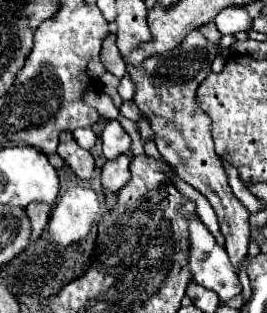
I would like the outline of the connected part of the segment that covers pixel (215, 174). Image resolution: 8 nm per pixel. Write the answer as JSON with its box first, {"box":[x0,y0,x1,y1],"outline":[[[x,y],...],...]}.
{"box":[128,29,250,269],"outline":[[[194,29],[184,39],[184,63],[162,63],[162,57],[148,57],[138,67],[128,65],[128,75],[136,83],[134,101],[152,125],[154,141],[160,155],[170,165],[174,165],[180,179],[190,183],[210,201],[210,205],[218,215],[220,229],[226,237],[228,257],[234,263],[234,267],[240,269],[240,261],[248,253],[250,211],[232,193],[222,161],[214,153],[214,141],[210,137],[210,119],[196,105],[196,87],[210,73],[210,65],[214,57],[216,57],[216,47],[210,45],[198,29]]]}

